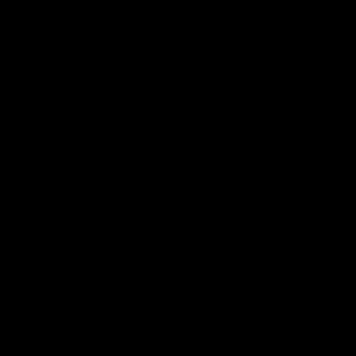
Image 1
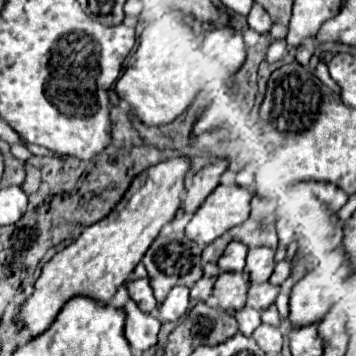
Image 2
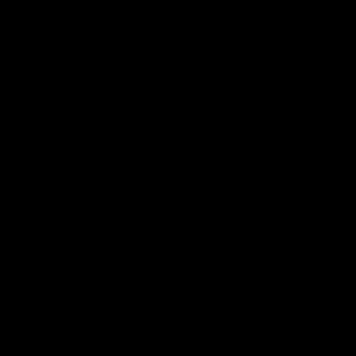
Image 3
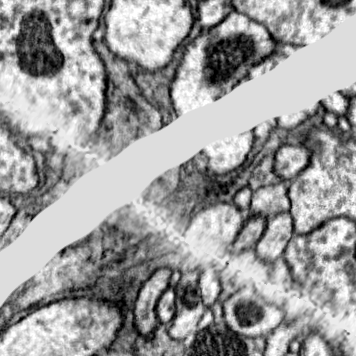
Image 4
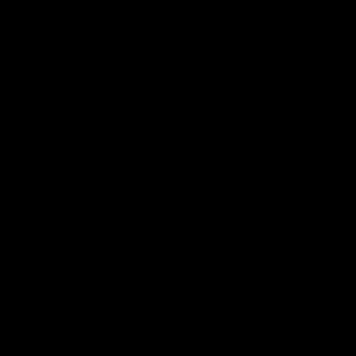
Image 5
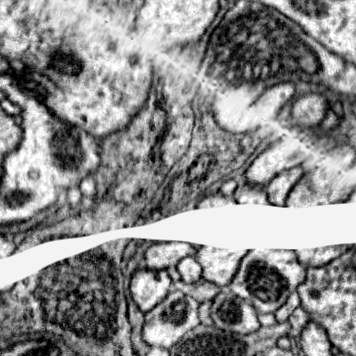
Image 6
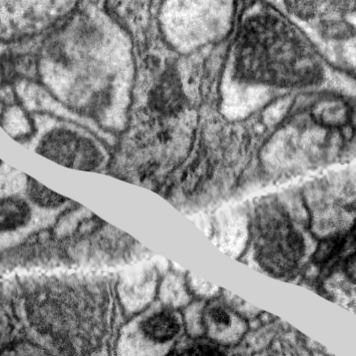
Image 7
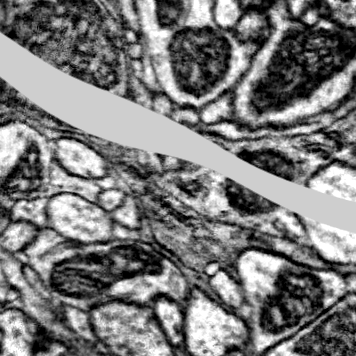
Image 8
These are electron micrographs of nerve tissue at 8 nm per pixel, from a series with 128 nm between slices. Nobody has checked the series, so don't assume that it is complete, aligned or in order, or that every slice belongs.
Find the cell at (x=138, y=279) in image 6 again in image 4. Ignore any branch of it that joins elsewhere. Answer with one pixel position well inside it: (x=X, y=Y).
(x=165, y=311)

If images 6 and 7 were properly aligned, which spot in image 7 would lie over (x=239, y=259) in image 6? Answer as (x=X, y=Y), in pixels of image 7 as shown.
(x=245, y=222)

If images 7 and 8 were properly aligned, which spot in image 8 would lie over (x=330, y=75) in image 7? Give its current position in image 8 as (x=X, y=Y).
(x=264, y=354)

